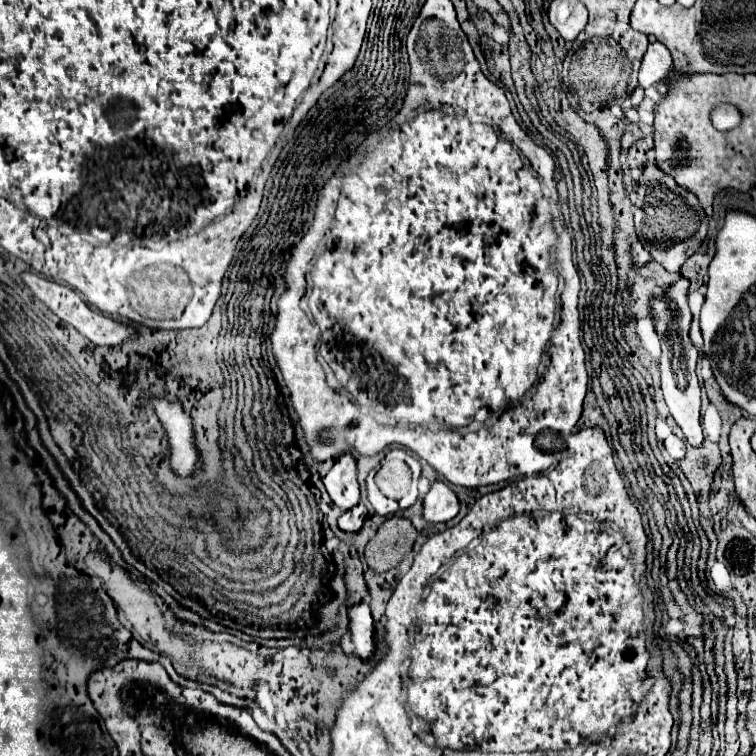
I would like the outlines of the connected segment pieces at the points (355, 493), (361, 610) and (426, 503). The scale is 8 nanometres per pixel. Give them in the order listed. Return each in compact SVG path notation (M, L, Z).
M350 452L342 454L324 478L324 486L332 502L342 510L350 510L360 502L360 488L356 480L356 460Z
M366 602L352 606L350 614L350 636L352 642L364 662L372 660L372 656L378 652L378 642L376 642L376 624L370 614L370 606Z
M436 480L430 492L422 498L422 506L424 506L424 518L428 522L448 522L458 514L460 502L448 484Z

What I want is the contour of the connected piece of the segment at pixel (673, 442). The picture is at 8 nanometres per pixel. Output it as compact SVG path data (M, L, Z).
M670 434L670 436L664 440L664 448L666 448L666 452L668 452L670 456L674 456L674 458L684 456L684 452L686 452L684 442L682 442L676 434Z

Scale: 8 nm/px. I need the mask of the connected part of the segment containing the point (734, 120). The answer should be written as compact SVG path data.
M720 104L712 110L712 124L716 130L732 130L740 124L740 112L732 104Z

